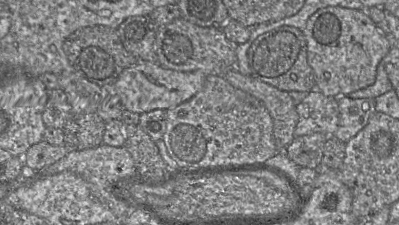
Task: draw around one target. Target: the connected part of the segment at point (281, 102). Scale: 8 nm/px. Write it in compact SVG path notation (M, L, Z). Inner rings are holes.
M230 69L222 75L234 87L260 100L268 109L274 123L274 139L279 151L295 138L299 120L297 107L289 92L280 90L268 83L245 76L237 69Z

